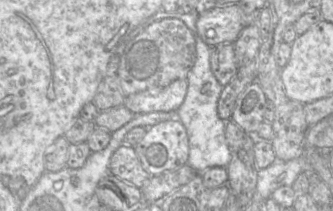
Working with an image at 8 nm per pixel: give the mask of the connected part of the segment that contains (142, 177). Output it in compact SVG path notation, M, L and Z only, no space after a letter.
M122 144L111 156L109 172L131 185L141 188L150 178L133 146Z

